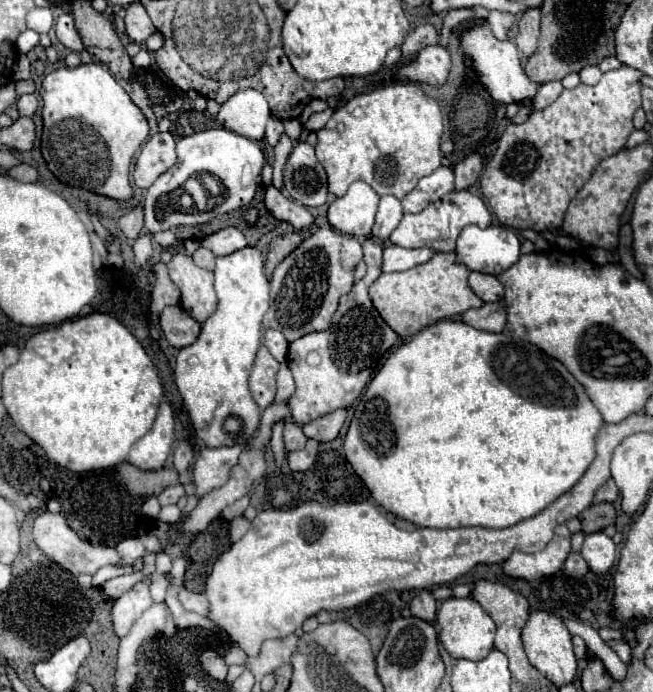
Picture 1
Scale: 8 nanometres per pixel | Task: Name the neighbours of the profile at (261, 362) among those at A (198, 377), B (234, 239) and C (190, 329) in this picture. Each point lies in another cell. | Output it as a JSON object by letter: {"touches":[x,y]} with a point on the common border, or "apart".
{"A":{"touches":[248,380]},"B":"apart","C":"apart"}

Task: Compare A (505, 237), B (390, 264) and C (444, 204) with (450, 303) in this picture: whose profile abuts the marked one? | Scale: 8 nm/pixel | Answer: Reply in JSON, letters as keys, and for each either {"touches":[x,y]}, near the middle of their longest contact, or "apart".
{"A":{"touches":[460,263]},"B":{"touches":[410,268]},"C":{"touches":[444,252]}}

